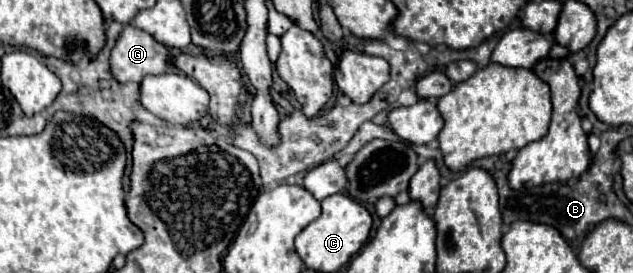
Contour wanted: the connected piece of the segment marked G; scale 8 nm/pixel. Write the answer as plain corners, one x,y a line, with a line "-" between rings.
127,25
115,45
115,49
111,51
111,71
117,77
117,81
121,83
141,83
145,75
161,75
171,67
171,55
169,55
169,47
165,47
163,43
155,41
149,33

